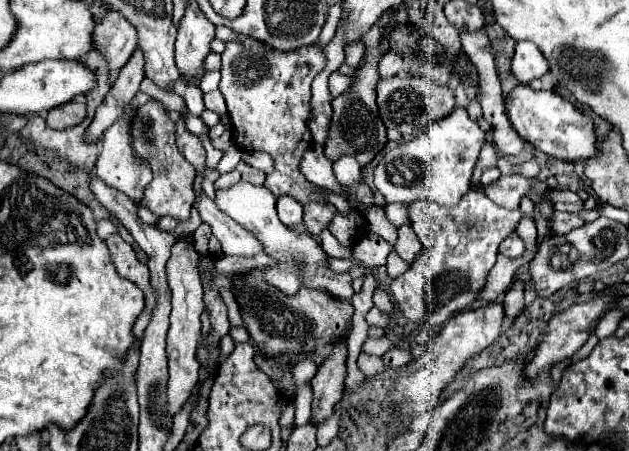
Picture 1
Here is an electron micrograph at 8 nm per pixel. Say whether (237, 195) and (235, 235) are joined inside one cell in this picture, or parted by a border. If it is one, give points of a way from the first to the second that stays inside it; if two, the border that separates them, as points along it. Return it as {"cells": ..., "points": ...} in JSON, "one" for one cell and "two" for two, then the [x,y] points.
{"cells":"two","points":[[214,200],[223,213],[228,214],[232,220],[238,222],[247,231],[250,231],[251,235],[263,244],[263,249],[266,249],[267,254]]}

